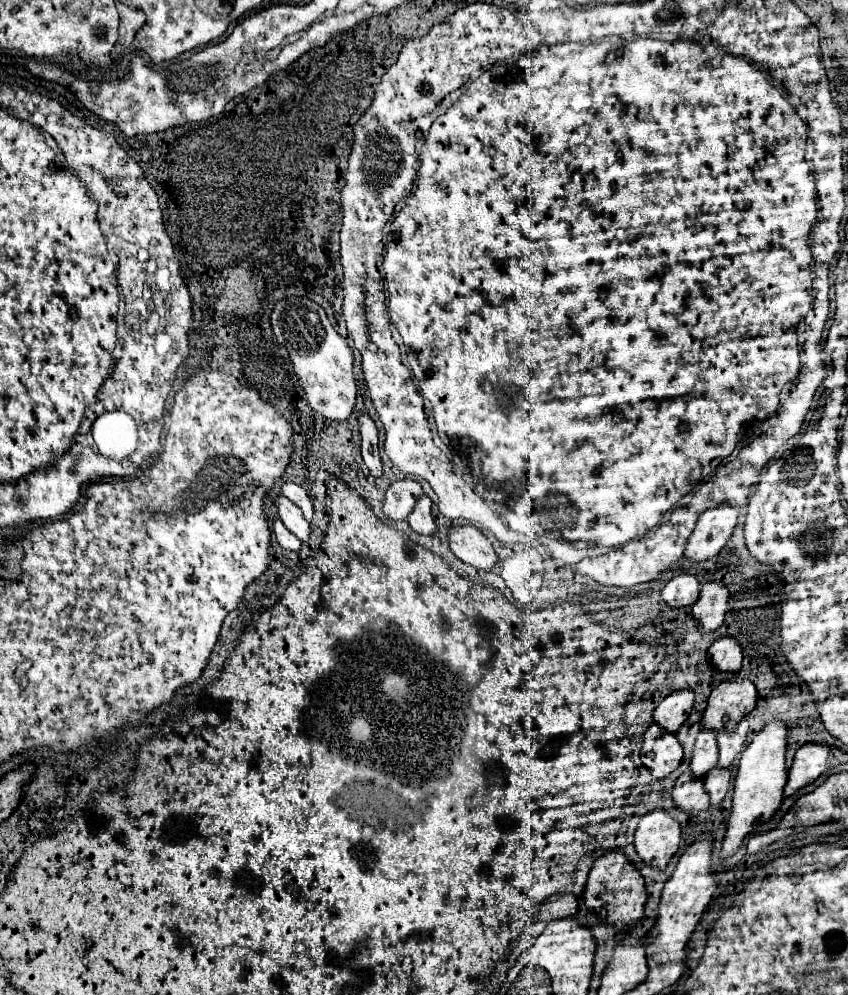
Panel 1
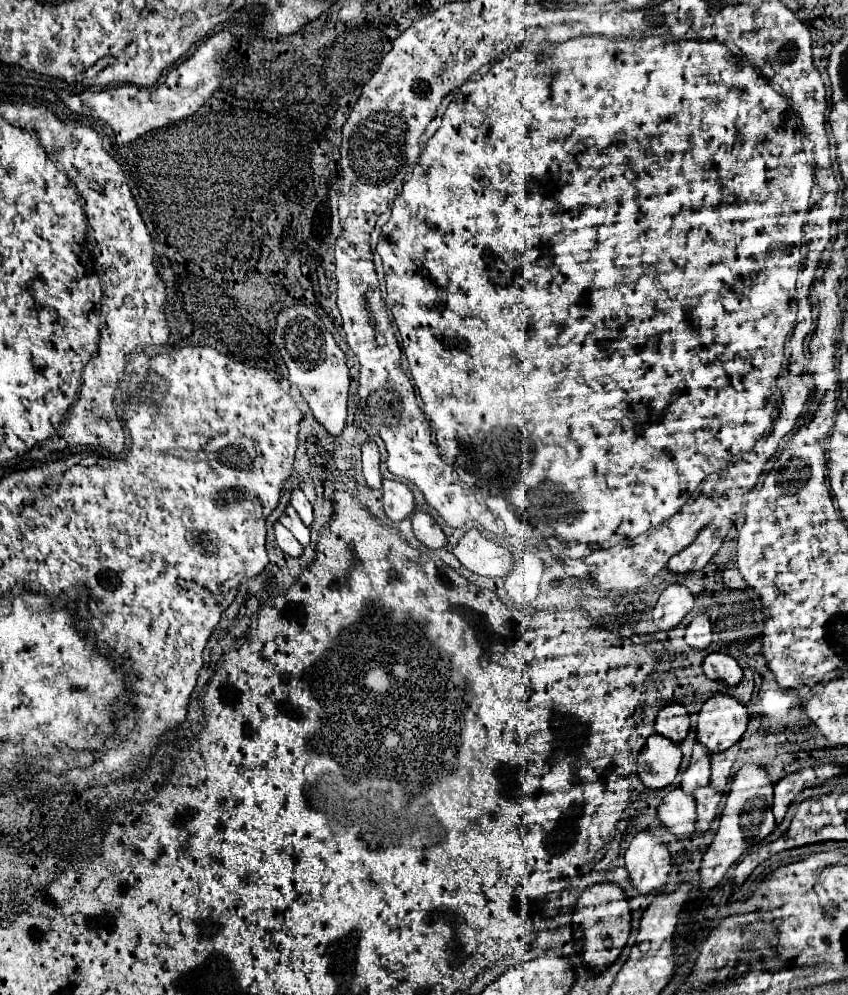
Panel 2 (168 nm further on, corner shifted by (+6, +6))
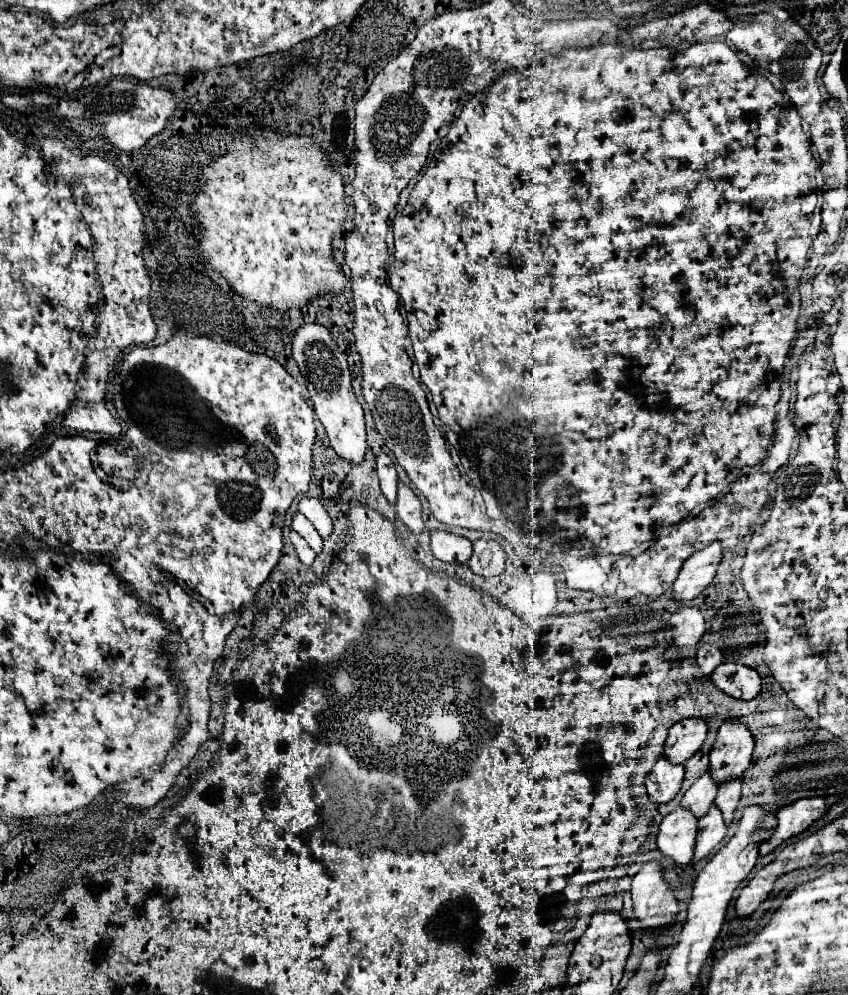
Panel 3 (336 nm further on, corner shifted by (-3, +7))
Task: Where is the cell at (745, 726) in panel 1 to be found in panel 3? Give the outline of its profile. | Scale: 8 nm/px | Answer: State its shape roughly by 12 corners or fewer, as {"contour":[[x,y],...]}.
{"contour":[[740,777],[720,783],[714,803],[726,823],[740,801]]}

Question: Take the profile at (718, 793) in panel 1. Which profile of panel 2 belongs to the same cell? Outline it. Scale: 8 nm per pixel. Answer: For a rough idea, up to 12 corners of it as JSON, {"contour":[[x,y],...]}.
{"contour":[[703,786],[693,792],[697,830],[709,832],[721,794]]}

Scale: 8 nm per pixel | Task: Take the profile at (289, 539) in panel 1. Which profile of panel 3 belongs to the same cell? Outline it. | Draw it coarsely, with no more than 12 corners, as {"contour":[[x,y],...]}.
{"contour":[[290,531],[298,559],[312,565],[316,553],[298,533]]}

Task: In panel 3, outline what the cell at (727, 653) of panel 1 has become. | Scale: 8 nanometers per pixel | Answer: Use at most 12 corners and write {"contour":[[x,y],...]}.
{"contour":[[736,661],[720,663],[714,685],[736,699],[754,699],[760,675]]}

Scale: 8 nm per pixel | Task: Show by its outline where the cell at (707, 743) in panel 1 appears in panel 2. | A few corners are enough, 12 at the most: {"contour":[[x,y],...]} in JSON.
{"contour":[[699,742],[683,772],[681,790],[693,794],[709,784],[709,754]]}

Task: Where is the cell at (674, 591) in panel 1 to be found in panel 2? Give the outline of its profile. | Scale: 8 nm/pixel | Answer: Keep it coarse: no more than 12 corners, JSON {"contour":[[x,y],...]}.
{"contour":[[681,584],[667,586],[653,608],[657,630],[677,628],[695,598]]}

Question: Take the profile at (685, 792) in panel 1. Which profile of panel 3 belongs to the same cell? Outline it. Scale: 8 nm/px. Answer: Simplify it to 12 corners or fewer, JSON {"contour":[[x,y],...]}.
{"contour":[[682,805],[658,831],[658,849],[676,865],[694,857],[698,819]]}

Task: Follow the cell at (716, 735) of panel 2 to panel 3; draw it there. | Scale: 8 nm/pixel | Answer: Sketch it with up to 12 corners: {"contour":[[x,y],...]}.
{"contour":[[738,717],[724,719],[710,749],[716,783],[742,777],[754,737]]}

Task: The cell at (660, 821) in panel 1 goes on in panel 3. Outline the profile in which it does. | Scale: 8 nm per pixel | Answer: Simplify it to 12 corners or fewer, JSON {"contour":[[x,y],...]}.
{"contour":[[646,861],[632,877],[642,929],[672,923],[680,911],[666,869]]}

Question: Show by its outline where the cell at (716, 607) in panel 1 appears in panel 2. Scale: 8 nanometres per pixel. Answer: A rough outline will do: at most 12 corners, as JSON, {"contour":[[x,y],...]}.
{"contour":[[707,614],[695,616],[685,630],[687,646],[707,650],[713,624]]}

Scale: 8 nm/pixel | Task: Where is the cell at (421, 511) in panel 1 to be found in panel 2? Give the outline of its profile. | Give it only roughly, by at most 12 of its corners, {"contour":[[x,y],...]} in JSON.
{"contour":[[413,512],[413,532],[427,548],[447,546],[447,536],[427,512]]}

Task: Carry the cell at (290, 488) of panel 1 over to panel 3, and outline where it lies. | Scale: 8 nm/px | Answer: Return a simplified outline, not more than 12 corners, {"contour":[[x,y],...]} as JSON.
{"contour":[[300,499],[298,509],[322,537],[332,533],[332,519],[318,499]]}

